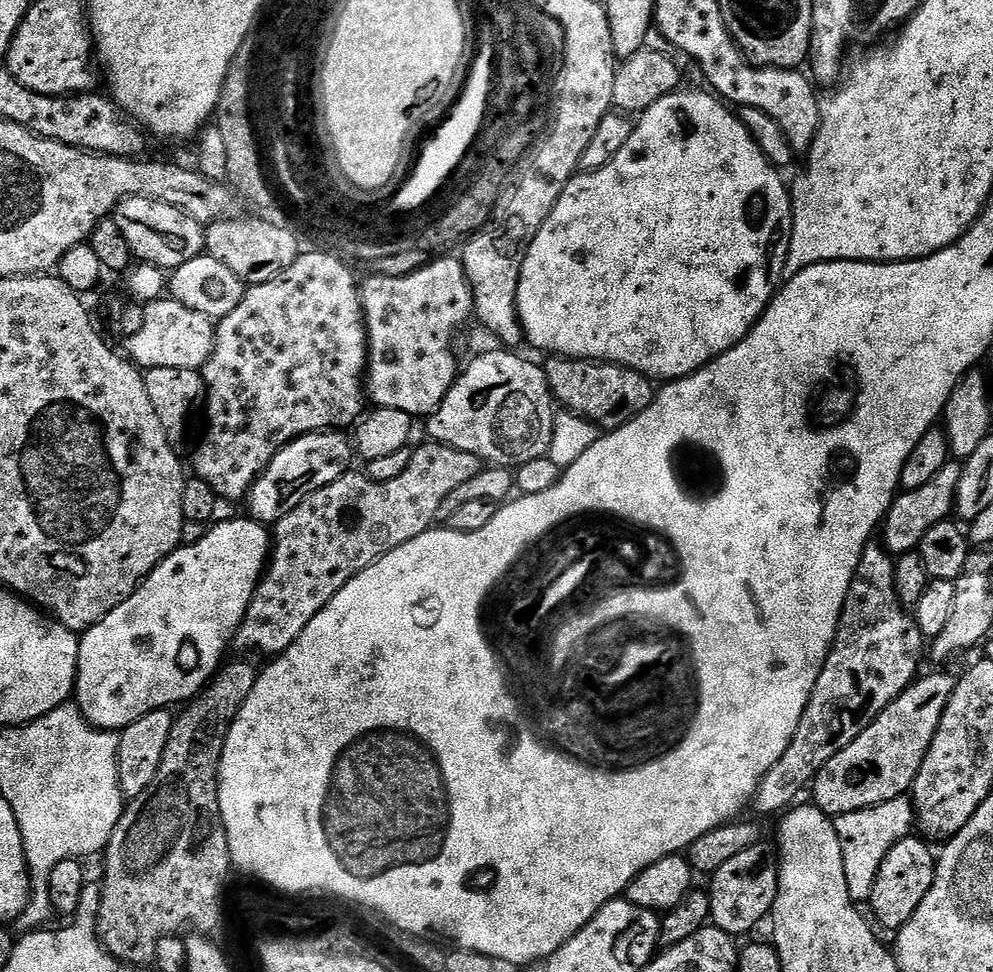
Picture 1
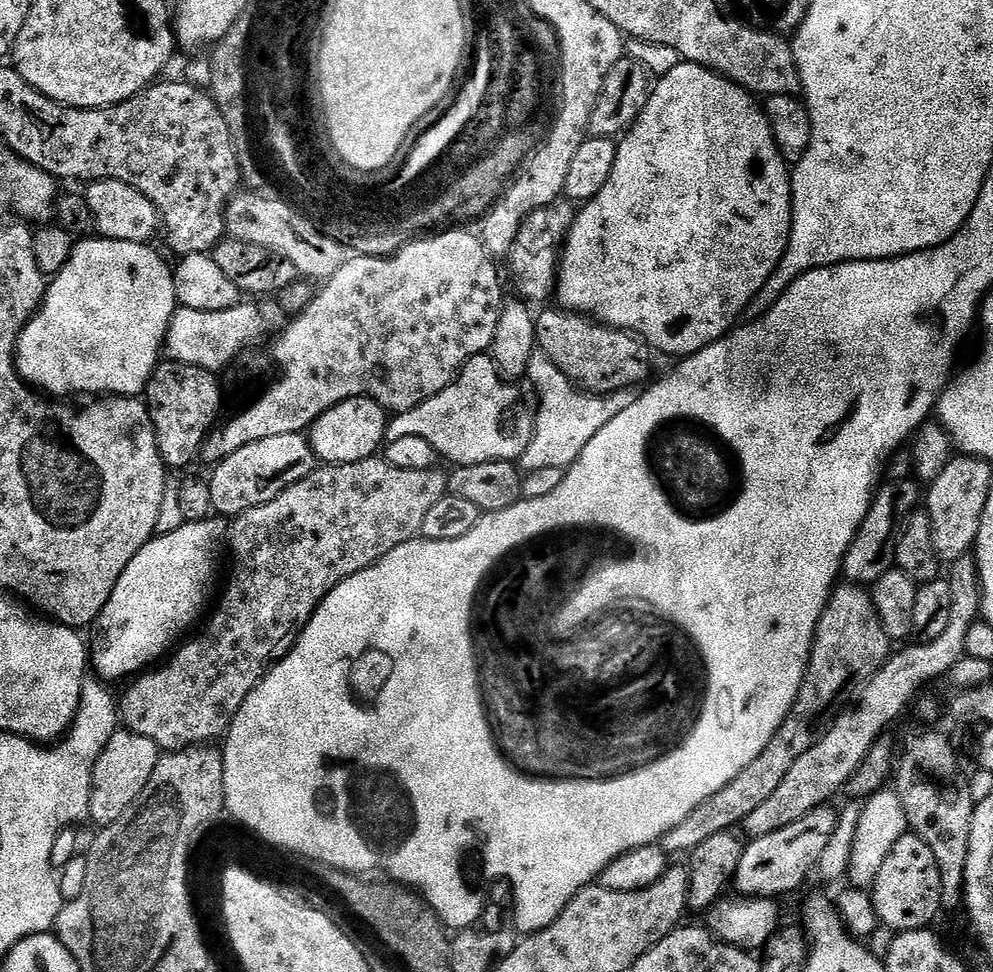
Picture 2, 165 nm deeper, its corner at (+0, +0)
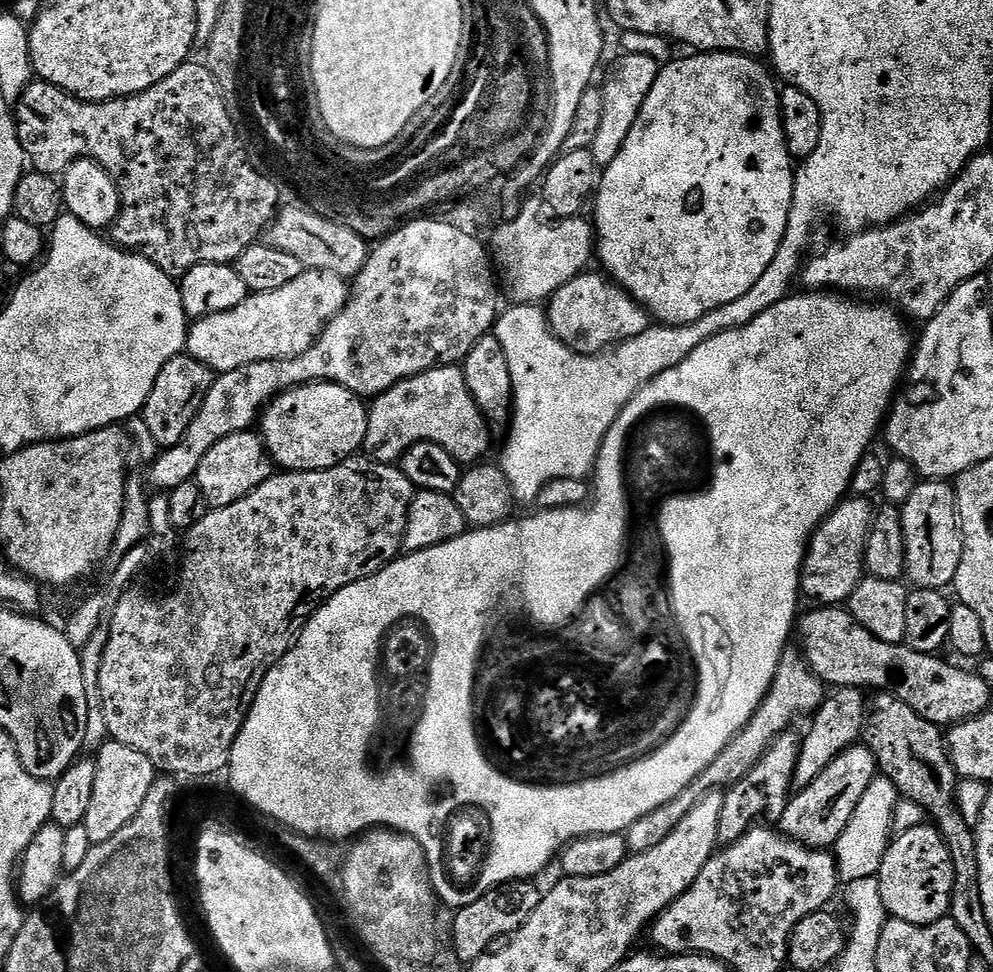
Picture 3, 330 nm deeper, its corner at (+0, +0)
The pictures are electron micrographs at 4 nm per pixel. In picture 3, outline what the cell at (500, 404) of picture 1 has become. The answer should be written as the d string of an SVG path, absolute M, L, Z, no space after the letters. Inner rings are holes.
M442 364L439 368L431 368L422 374L412 376L408 380L398 382L390 390L375 397L368 410L368 430L363 451L370 454L371 459L379 464L396 464L418 442L434 442L442 446L462 466L472 466L483 461L492 444L492 432L480 403L472 395L468 386L468 378L463 367L454 364Z

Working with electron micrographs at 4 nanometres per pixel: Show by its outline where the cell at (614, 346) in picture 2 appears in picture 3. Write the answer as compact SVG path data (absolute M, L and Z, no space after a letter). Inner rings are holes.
M595 271L578 273L546 301L552 333L575 352L585 354L602 352L623 340L638 338L638 334L646 334L646 330L654 324L652 313L647 312L628 291L603 271Z

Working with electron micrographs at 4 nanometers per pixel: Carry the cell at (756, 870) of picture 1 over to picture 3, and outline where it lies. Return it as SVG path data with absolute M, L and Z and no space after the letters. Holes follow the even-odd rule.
M857 742L846 749L810 786L799 789L789 799L782 818L778 821L779 831L789 835L794 840L804 841L808 848L831 849L836 840L846 830L846 822L850 822L850 814L858 807L858 801L862 794L866 794L866 786L876 779L878 769L876 767L876 755L872 749L863 743Z

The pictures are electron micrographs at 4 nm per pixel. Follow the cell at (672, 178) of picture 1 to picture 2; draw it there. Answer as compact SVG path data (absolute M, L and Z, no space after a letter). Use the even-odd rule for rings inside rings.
M676 62L657 84L655 81L651 85L648 101L640 115L616 145L614 171L610 173L606 186L602 186L602 190L598 190L598 194L594 194L594 198L581 207L584 209L576 217L571 217L559 254L559 271L556 274L554 300L561 309L579 312L581 316L591 316L593 320L609 324L611 328L621 328L623 332L633 333L649 349L657 353L665 352L668 356L676 356L675 358L687 358L695 352L701 352L737 327L741 319L739 316L743 317L747 313L748 303L752 301L754 294L758 294L758 290L762 290L762 286L766 286L770 274L774 274L778 262L786 254L786 246L792 233L790 168L785 164L774 142L774 134L770 130L770 122L763 107L758 100L756 104L756 100L753 93L701 64Z

